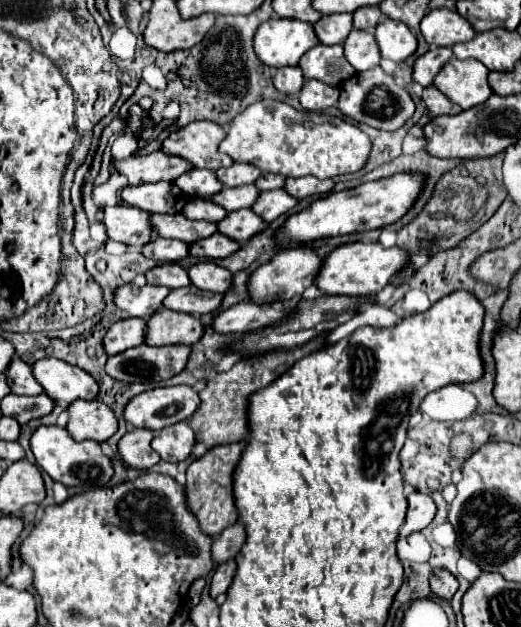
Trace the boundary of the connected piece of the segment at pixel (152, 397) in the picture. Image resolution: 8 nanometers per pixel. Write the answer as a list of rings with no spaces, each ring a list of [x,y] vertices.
[[[160,387],[130,399],[124,409],[124,419],[130,427],[160,431],[188,419],[198,403],[198,393],[192,387]]]

